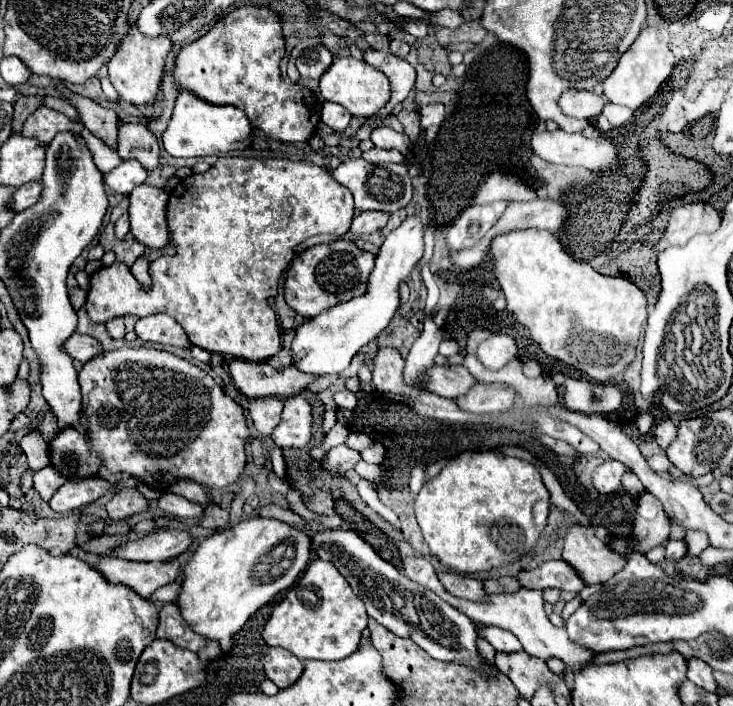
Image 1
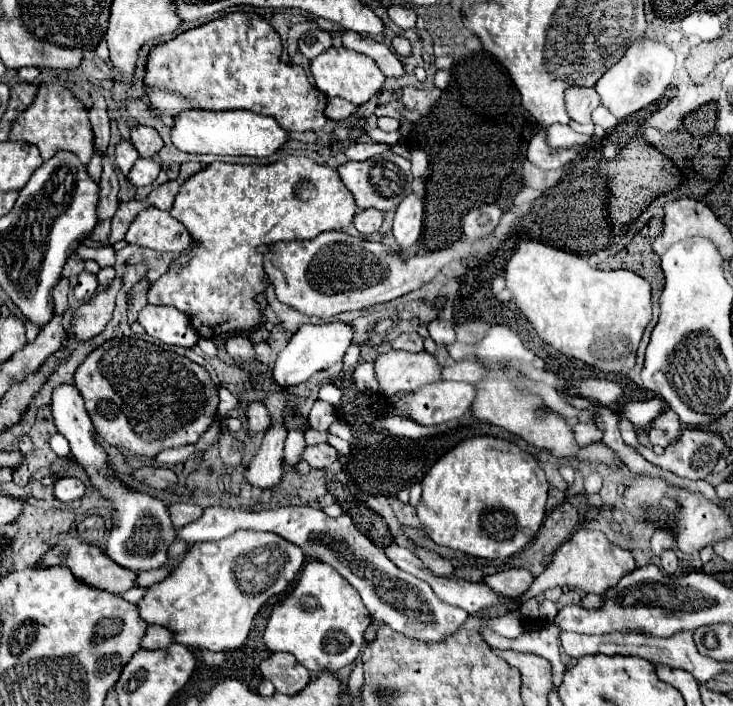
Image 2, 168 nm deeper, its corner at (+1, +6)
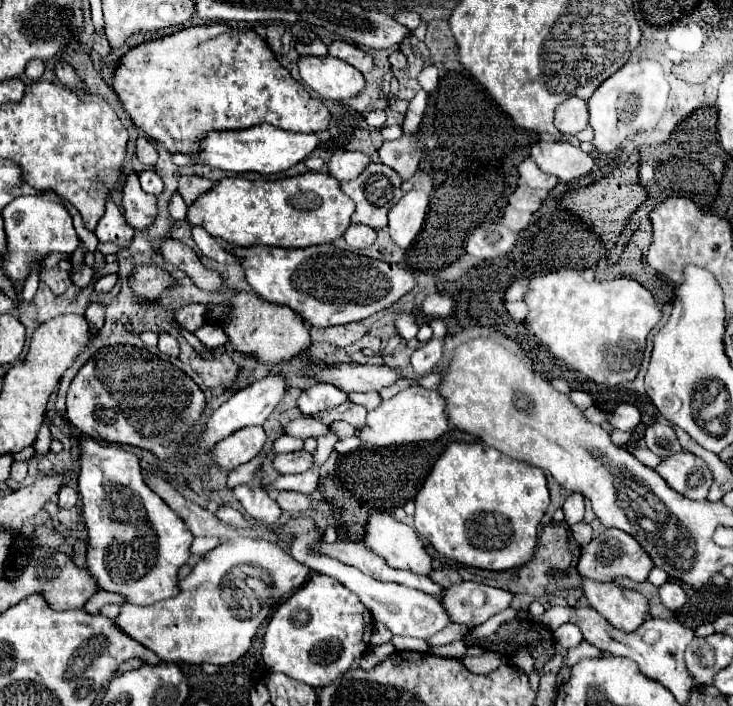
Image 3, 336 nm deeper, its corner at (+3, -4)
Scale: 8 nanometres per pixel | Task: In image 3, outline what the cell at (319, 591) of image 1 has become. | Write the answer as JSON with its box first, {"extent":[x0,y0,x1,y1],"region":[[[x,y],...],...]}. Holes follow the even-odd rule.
{"extent":[263,573,371,687],"region":[[[313,573],[309,581],[273,613],[263,637],[263,661],[273,673],[285,673],[311,687],[325,687],[357,665],[361,655],[369,649],[369,637],[371,615],[357,595],[337,583],[337,579]]]}

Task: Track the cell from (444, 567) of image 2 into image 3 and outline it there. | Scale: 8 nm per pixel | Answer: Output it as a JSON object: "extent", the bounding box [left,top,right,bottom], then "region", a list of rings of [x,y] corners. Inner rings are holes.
{"extent":[361,511,431,575],"region":[[[371,511],[367,525],[365,525],[365,537],[361,539],[361,543],[371,549],[375,555],[383,557],[387,561],[389,567],[393,569],[409,569],[413,573],[419,575],[429,575],[431,573],[431,557],[425,551],[423,541],[417,537],[415,529],[395,521],[389,513],[379,513],[379,511]]]}

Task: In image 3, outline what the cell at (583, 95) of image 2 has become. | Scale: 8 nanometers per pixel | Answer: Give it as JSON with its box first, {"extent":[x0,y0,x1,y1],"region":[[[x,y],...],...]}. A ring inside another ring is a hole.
{"extent":[555,97,589,133],"region":[[[571,97],[555,109],[555,127],[561,133],[577,133],[583,131],[589,123],[587,103],[583,99]]]}

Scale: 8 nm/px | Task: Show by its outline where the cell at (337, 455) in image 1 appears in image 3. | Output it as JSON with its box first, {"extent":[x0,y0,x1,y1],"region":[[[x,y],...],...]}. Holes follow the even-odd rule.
{"extent":[273,451,313,475],"region":[[[295,451],[295,453],[279,453],[273,459],[273,467],[275,471],[279,471],[281,475],[285,473],[303,473],[311,467],[313,455],[309,455],[307,451]]]}

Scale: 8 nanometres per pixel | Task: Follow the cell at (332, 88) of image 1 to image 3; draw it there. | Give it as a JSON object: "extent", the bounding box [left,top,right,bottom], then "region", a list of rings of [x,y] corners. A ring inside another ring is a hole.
{"extent":[297,57,363,101],"region":[[[305,57],[297,61],[301,79],[323,99],[343,101],[355,97],[363,87],[363,75],[337,57]]]}

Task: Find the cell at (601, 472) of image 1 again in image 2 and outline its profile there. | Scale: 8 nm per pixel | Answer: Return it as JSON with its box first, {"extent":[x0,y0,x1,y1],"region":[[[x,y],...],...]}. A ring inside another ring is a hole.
{"extent":[585,473,603,493],"region":[[[599,473],[587,475],[587,479],[585,479],[585,491],[587,493],[599,493],[601,485],[603,485],[603,477]]]}

